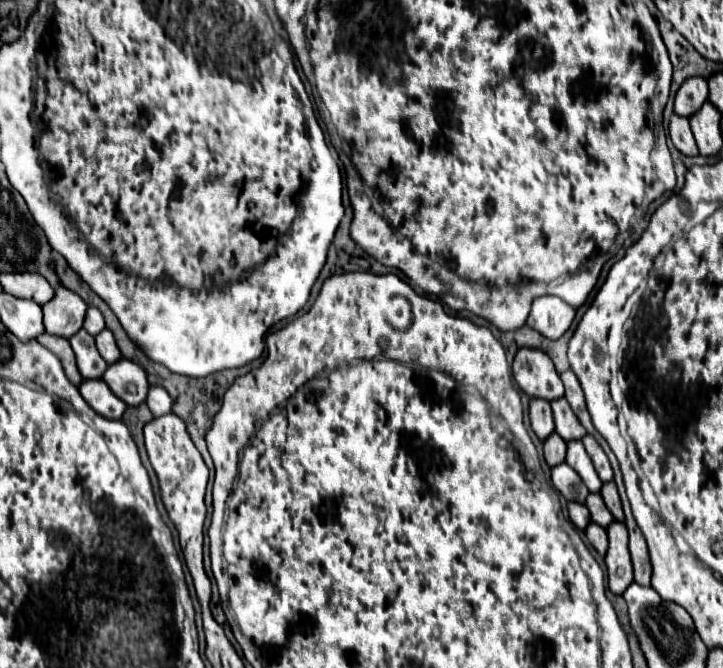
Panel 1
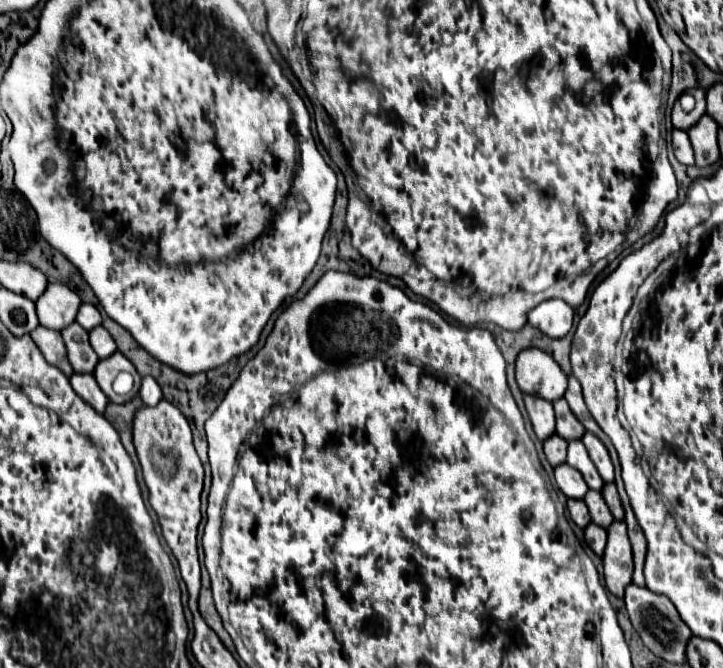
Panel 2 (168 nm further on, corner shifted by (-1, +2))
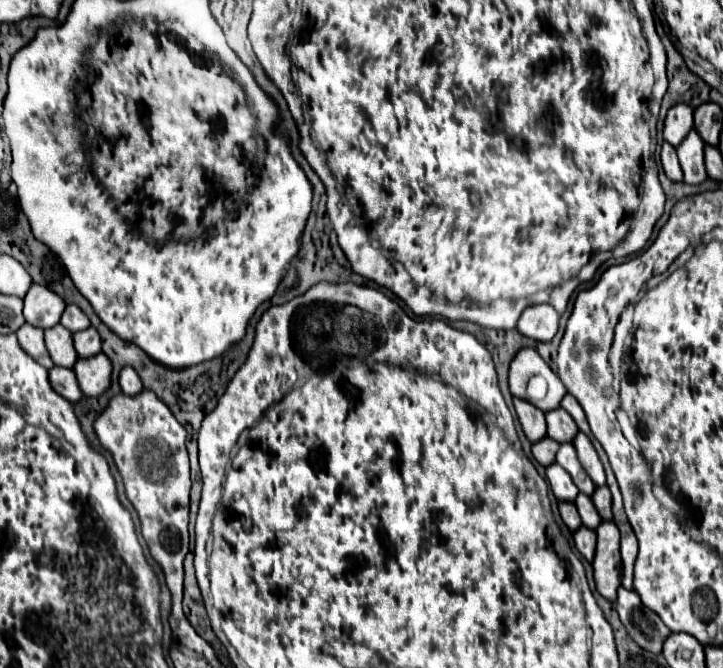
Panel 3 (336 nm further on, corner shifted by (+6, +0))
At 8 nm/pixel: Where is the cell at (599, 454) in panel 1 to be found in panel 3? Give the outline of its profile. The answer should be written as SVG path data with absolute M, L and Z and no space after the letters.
M578 433L576 439L572 441L572 445L576 447L576 453L578 453L578 459L582 463L582 467L586 469L586 473L590 475L590 479L594 481L596 487L602 487L606 485L606 475L604 475L604 467L602 467L602 461L592 445L592 441L584 435L584 433Z

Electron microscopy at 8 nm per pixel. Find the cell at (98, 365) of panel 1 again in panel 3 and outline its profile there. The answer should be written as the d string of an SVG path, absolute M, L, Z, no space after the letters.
M56 325L56 327L46 329L44 337L46 337L46 347L50 351L50 357L52 357L54 365L72 369L76 365L76 361L78 361L78 353L74 349L72 333L66 327Z

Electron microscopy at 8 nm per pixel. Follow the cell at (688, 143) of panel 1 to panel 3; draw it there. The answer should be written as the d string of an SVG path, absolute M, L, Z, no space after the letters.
M664 143L664 145L662 145L660 161L662 161L662 167L664 167L666 175L668 175L672 181L682 181L682 167L680 167L680 161L678 161L676 147L674 147L674 145L670 145L670 143Z

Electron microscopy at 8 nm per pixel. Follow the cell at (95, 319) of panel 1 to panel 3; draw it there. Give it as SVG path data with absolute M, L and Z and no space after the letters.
M68 305L66 311L64 311L64 315L62 315L62 319L60 319L60 323L62 323L68 331L72 331L72 333L84 331L84 329L90 327L88 317L82 313L82 309L80 309L78 305Z

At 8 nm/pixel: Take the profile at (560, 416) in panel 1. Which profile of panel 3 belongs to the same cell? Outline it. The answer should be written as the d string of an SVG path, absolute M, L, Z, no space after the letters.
M554 409L546 413L546 423L548 423L548 437L558 441L558 443L568 443L576 437L578 427L574 423L574 419L562 409Z

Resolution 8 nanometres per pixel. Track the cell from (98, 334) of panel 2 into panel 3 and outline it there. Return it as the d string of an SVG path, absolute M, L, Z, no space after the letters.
M88 327L86 331L74 333L74 347L78 351L78 357L92 357L100 353L100 335L94 327Z

